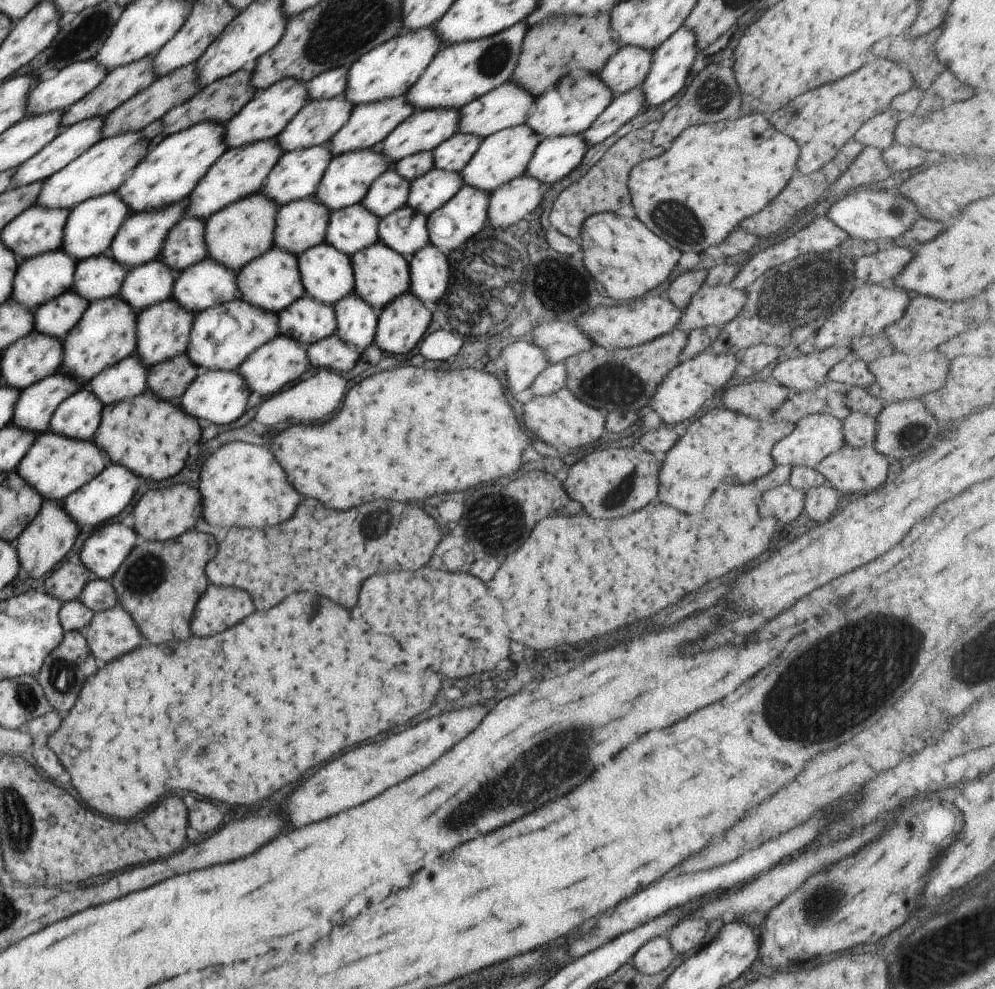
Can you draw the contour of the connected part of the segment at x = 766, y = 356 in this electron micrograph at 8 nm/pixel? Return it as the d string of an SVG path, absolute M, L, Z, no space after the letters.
M759 344L747 348L738 356L734 376L748 378L754 376L760 370L764 370L768 364L776 362L780 355L780 348L774 345Z

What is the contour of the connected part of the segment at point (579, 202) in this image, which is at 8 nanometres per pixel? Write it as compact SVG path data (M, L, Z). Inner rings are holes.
M635 129L620 138L598 161L596 166L585 175L565 188L553 202L550 212L552 227L568 238L578 240L582 223L596 213L619 213L623 206L632 203L628 188L632 167L646 159L653 159L665 151L653 143L653 133L646 129Z

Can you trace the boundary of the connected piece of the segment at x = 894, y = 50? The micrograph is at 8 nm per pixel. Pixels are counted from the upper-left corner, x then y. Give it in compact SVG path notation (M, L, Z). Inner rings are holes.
M939 26L918 38L910 35L896 36L896 40L880 40L880 44L876 44L876 56L904 64L904 68L912 70L912 76L916 76L916 84L920 84L920 88L928 88L946 68L936 56L936 39L941 34Z

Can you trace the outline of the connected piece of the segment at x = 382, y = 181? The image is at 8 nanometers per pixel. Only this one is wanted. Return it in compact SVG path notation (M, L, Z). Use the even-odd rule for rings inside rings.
M390 168L370 185L367 195L360 203L380 219L384 218L407 204L410 185L411 181L396 169Z

